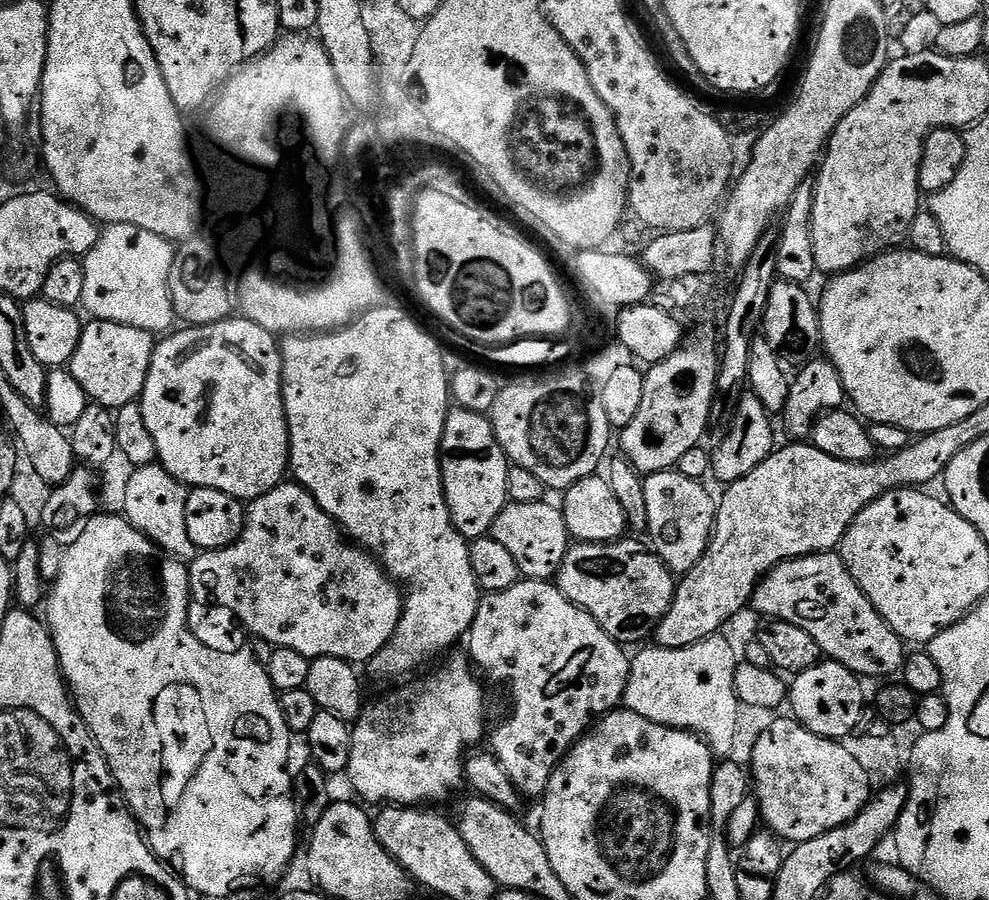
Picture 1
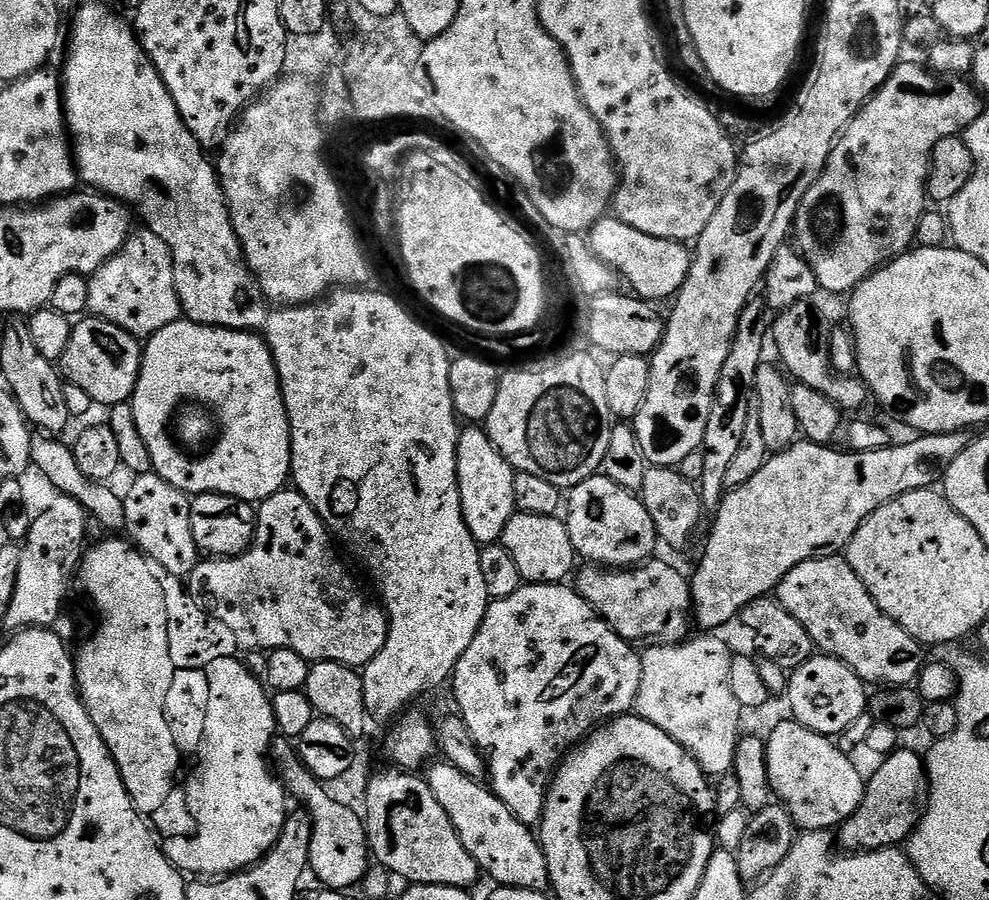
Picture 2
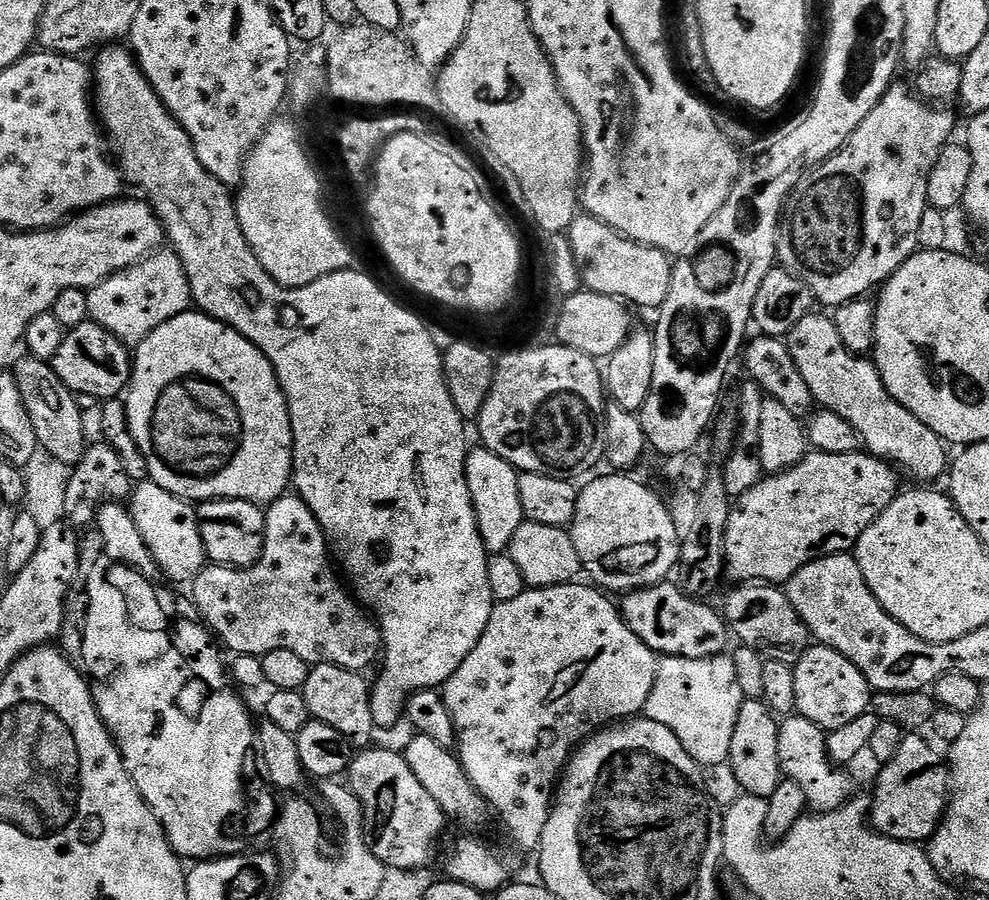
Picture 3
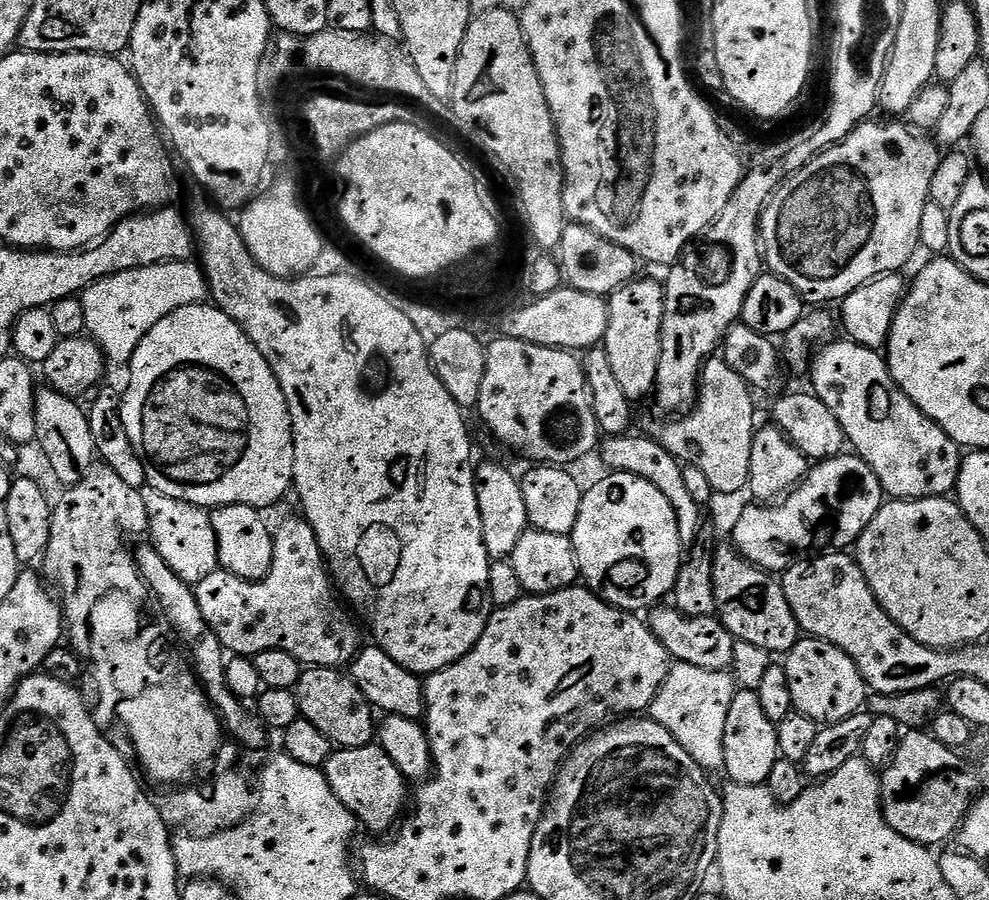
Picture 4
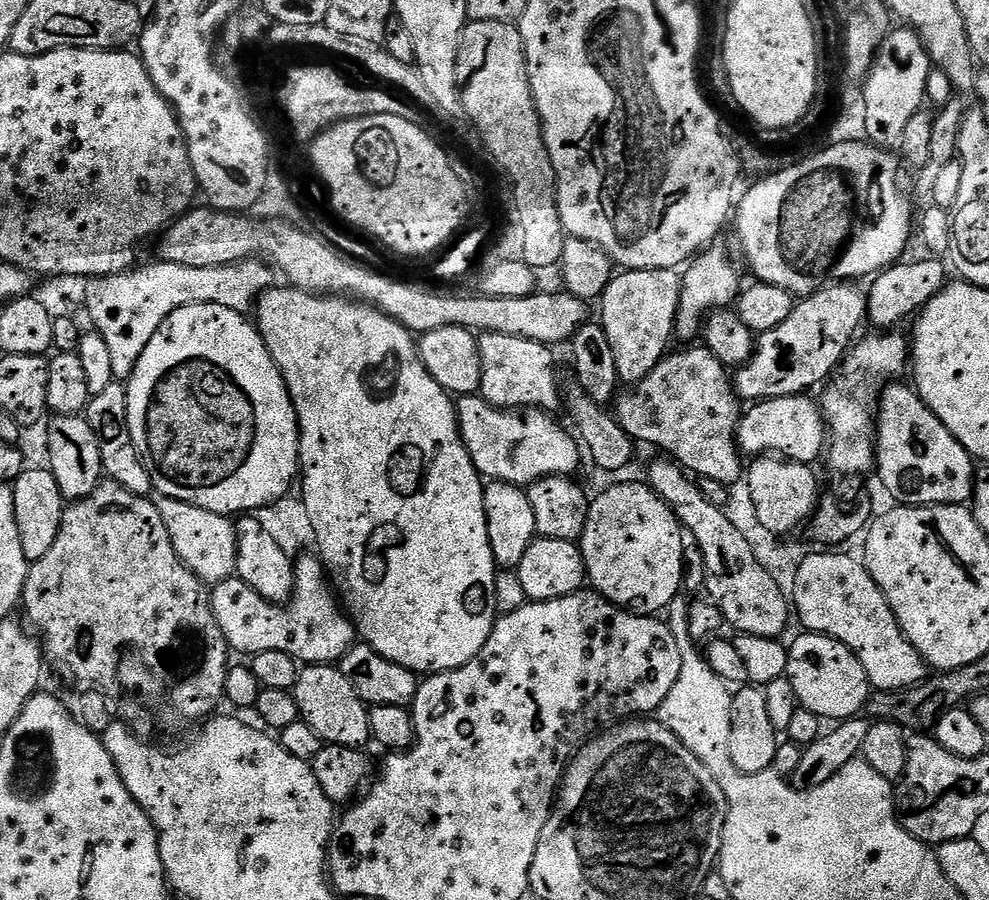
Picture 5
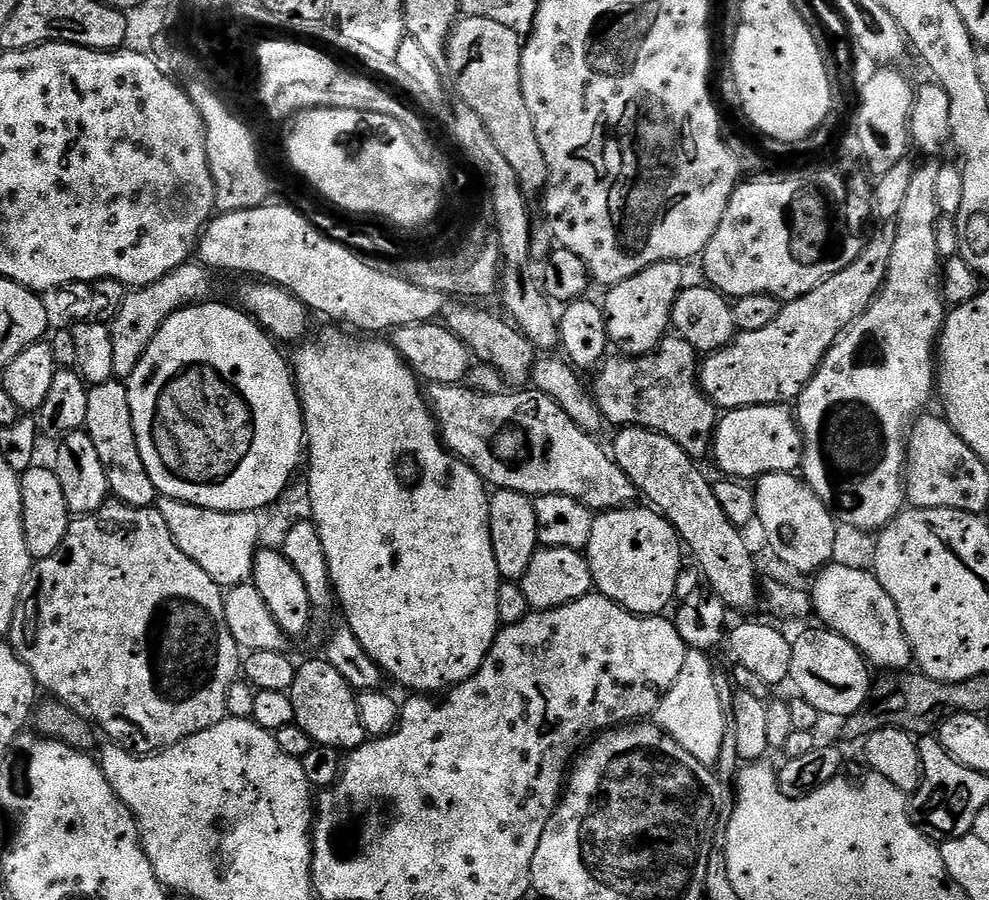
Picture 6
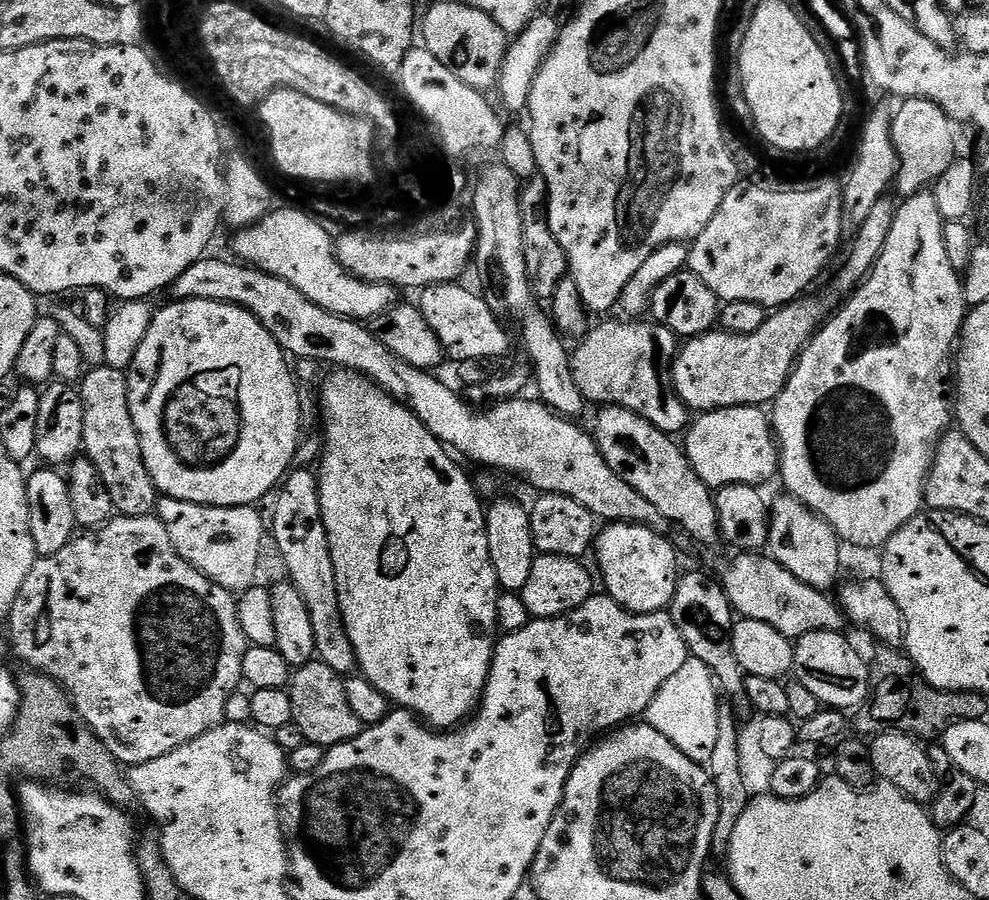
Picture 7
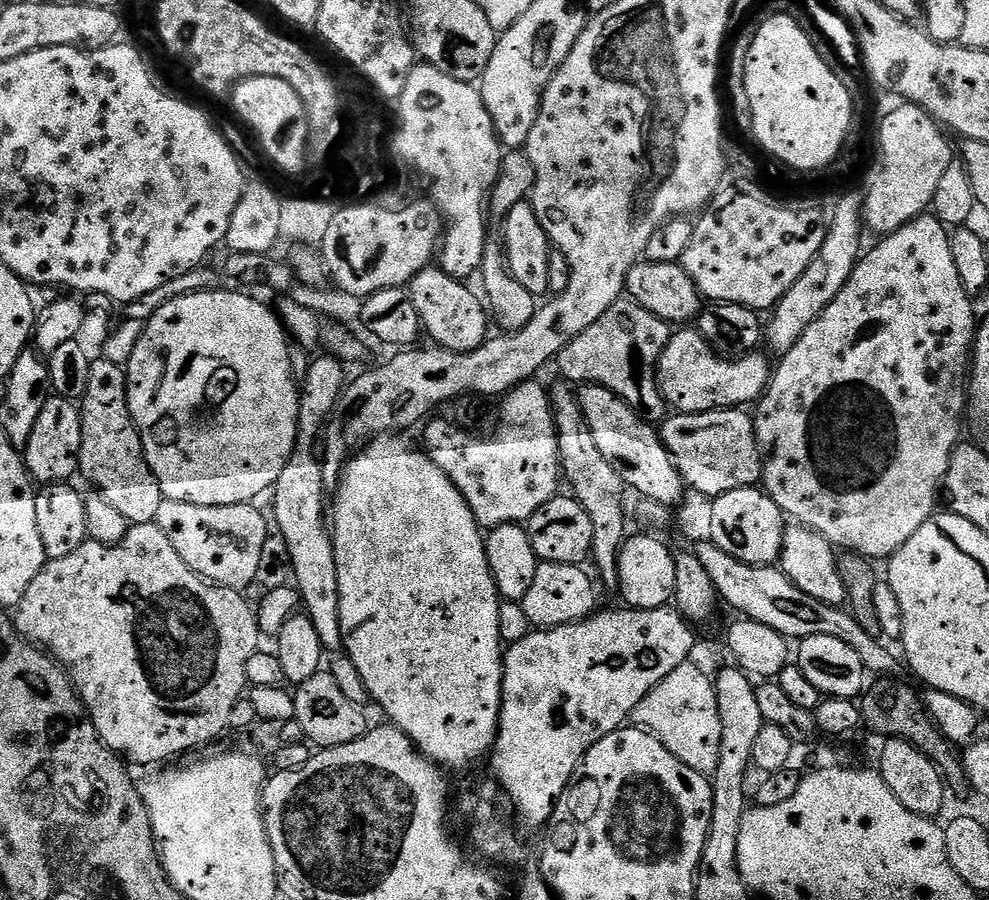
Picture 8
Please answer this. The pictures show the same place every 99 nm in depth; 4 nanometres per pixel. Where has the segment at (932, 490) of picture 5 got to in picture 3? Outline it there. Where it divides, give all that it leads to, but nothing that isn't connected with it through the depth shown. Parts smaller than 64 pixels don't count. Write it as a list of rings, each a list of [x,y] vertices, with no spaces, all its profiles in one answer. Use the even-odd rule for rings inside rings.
[[[819,310],[809,312],[808,316],[802,318],[802,322],[798,322],[798,326],[794,326],[794,330],[788,333],[786,343],[788,353],[794,358],[794,366],[798,366],[798,374],[802,374],[806,386],[810,386],[813,401],[820,408],[838,414],[838,418],[846,418],[846,422],[850,422],[852,429],[860,436],[861,445],[871,455],[886,458],[889,464],[912,480],[936,480],[940,475],[941,479],[949,471],[950,455],[948,456],[949,449],[944,441],[938,434],[934,434],[934,430],[930,430],[930,426],[918,422],[918,418],[914,418],[914,414],[906,410],[906,406],[902,406],[892,397],[871,359],[856,355],[846,348],[831,315],[823,316]]]

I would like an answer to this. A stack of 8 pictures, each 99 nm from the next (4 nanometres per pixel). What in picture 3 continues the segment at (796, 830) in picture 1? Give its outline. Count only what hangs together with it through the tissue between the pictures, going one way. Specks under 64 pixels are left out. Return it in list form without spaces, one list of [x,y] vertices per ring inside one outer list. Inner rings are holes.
[[[799,714],[785,715],[779,721],[777,756],[780,759],[781,773],[802,788],[807,807],[816,814],[841,808],[844,801],[854,792],[851,778],[844,773],[847,771],[829,760],[825,751],[825,735],[825,729],[819,728],[814,722]]]

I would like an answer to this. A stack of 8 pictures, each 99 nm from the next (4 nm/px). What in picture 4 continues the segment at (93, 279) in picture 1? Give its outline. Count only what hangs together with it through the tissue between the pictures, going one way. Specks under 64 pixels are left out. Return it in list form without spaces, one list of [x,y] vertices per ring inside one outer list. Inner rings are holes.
[[[186,260],[142,266],[96,280],[84,289],[82,299],[86,310],[86,332],[100,345],[109,365],[131,365],[138,342],[142,342],[142,338],[146,338],[146,334],[150,334],[162,318],[174,314],[174,310],[182,306],[202,304],[209,299],[204,269],[192,266]]]

